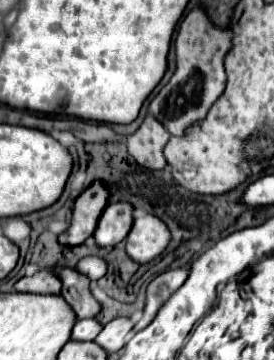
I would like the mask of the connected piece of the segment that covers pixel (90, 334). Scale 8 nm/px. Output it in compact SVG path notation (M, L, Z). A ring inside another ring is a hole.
M93 317L93 319L79 319L73 327L71 339L75 341L93 341L101 331L101 323Z

